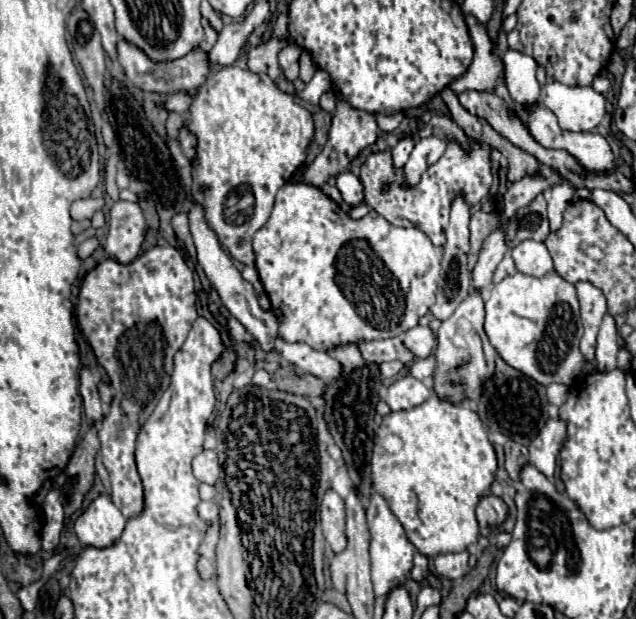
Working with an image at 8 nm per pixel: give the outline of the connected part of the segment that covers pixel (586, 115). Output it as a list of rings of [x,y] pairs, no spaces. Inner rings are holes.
[[[560,82],[542,86],[540,104],[552,110],[562,130],[584,132],[596,128],[606,114],[606,100],[602,94],[586,88],[570,88]]]

